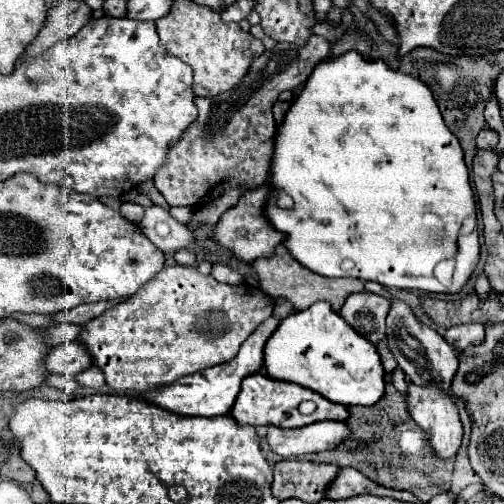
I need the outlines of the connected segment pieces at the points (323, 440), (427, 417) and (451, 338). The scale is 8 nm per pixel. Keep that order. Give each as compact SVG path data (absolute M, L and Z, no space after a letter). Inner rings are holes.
M315 422L293 430L269 426L267 444L275 454L289 458L335 448L347 436L349 428L343 422Z
M409 384L409 402L407 402L407 406L409 406L411 418L425 430L433 454L441 460L455 458L457 452L459 452L461 440L463 440L463 426L461 426L457 406L451 400L451 396L447 396L447 392L439 390L437 386L421 388L421 386Z
M461 324L461 326L451 326L443 332L443 338L457 350L463 350L467 346L479 344L485 338L483 324Z

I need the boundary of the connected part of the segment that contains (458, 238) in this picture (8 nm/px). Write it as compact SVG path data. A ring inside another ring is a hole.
M349 50L337 58L329 58L329 60L323 60L321 64L317 64L315 70L311 72L311 76L307 78L303 90L293 98L291 108L283 116L283 122L275 130L273 158L271 158L269 172L271 172L269 184L273 184L275 188L285 188L285 192L295 200L295 206L291 210L281 210L271 200L267 200L267 208L265 208L267 218L271 220L271 224L275 224L275 228L279 232L283 232L287 236L287 240L283 244L291 252L291 256L295 256L295 260L299 260L311 272L323 274L327 278L351 276L351 278L359 278L359 280L373 280L383 286L401 288L401 290L423 290L423 292L431 292L431 294L437 294L437 292L457 294L477 266L477 260L479 260L477 232L473 232L469 236L461 236L463 220L469 216L475 218L475 198L473 198L473 190L469 184L469 172L463 162L463 150L461 150L457 138L447 130L443 116L437 108L437 102L433 100L431 90L413 76L393 72L391 68L385 66L383 60L365 60L357 50ZM447 258L455 258L455 262L457 262L451 288L445 288L433 276L433 268L437 266L437 262L447 260Z

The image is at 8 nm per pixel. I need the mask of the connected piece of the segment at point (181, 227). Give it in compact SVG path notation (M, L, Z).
M159 206L145 208L141 230L159 250L165 250L165 252L177 252L181 248L197 246L193 232L185 224L179 224L177 220L173 220L169 212L165 212Z

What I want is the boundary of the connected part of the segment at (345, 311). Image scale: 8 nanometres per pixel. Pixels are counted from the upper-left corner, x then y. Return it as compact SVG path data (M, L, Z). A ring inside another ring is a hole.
M359 292L345 300L339 314L355 332L359 332L371 344L377 344L385 338L385 318L389 308L391 300L369 292Z

